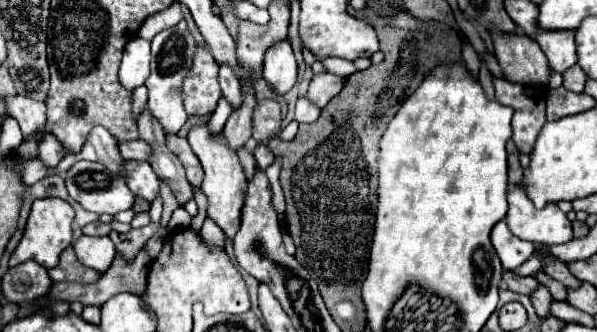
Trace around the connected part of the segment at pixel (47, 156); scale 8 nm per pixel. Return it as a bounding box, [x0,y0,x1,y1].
[39,133,69,167]

